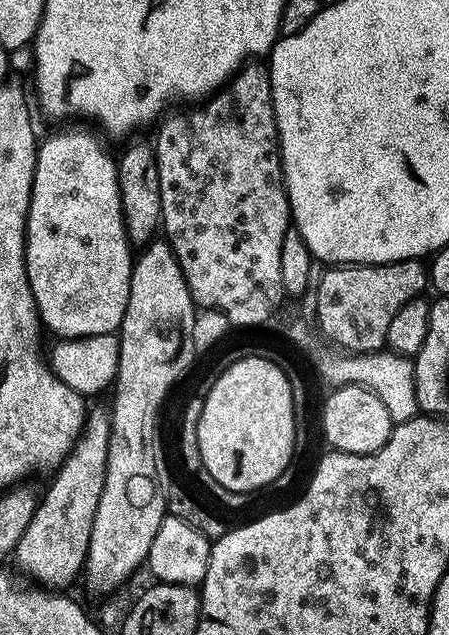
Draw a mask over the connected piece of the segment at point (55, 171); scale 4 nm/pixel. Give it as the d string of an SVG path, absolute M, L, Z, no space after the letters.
M63 128L52 136L42 137L35 154L35 173L31 187L31 201L27 211L27 245L25 246L25 262L29 286L33 290L35 305L39 311L42 327L56 332L56 337L78 340L80 336L100 336L112 334L123 321L125 306L129 302L129 286L131 285L131 269L133 267L133 245L128 240L126 222L123 219L122 196L119 193L119 169L116 157L107 153L107 148L87 128Z

